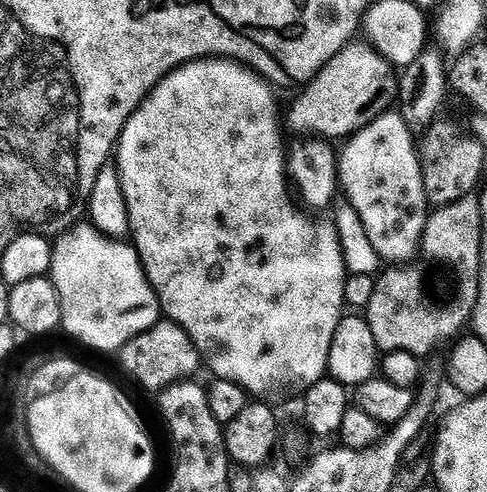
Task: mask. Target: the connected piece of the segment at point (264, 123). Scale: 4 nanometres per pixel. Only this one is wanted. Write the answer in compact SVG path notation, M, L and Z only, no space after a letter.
M202 59L202 60L199 60L199 61L191 61L191 62L189 62L189 64L188 64L188 65L182 65L182 66L181 66L181 68L180 68L180 69L174 69L174 70L173 70L173 72L172 72L172 73L168 73L168 75L167 75L167 76L166 76L166 77L164 77L164 78L163 78L163 79L162 79L162 80L161 80L161 82L159 82L159 83L158 83L158 85L157 85L157 86L155 86L155 87L154 87L154 89L153 89L153 90L151 90L151 92L149 92L149 95L148 95L148 97L146 97L146 99L145 99L145 102L143 102L143 104L142 104L142 105L141 105L141 106L139 106L139 107L138 107L138 108L137 108L137 110L136 110L136 111L134 111L134 113L133 113L133 114L132 114L132 115L131 115L131 119L130 119L130 120L129 120L129 122L127 122L127 124L125 124L125 130L124 130L124 131L122 131L122 133L121 133L121 136L120 136L120 138L119 138L119 140L118 140L118 142L117 142L117 144L116 144L116 146L115 146L115 164L116 164L116 167L117 167L117 173L118 173L118 175L119 175L119 176L120 176L120 177L121 177L121 186L122 186L122 187L123 187L123 195L124 195L124 196L125 196L125 198L126 198L126 199L127 199L127 211L128 211L128 212L129 212L129 232L130 232L130 234L131 234L131 244L132 244L132 246L133 246L133 248L134 248L134 249L136 249L136 251L137 251L137 254L139 254L139 256L140 256L140 257L141 257L141 266L142 266L142 267L144 267L144 269L145 269L145 275L146 275L146 277L148 277L148 278L149 278L149 285L150 285L150 286L151 286L151 287L152 287L152 289L153 289L153 290L154 290L154 291L155 291L155 295L156 295L156 296L157 296L157 301L158 301L158 302L159 302L159 304L161 304L161 312L162 312L162 314L164 314L164 316L165 316L165 317L166 317L166 318L168 318L168 320L171 320L171 321L173 321L173 322L175 322L175 323L176 323L176 325L178 325L178 326L179 326L179 327L183 327L183 331L187 331L187 335L188 335L188 336L189 336L189 337L190 337L190 339L192 339L192 340L193 340L193 342L194 342L194 343L195 343L195 347L196 347L196 348L197 348L197 349L198 349L198 350L199 350L199 352L201 352L201 360L202 360L202 362L204 362L204 364L205 364L205 365L206 365L206 366L207 366L207 369L208 369L208 365L209 365L209 369L210 369L210 371L211 371L211 372L213 372L213 374L212 374L212 376L213 376L213 377L214 377L214 378L217 378L217 379L220 379L220 380L223 380L223 381L230 381L230 382L231 382L231 383L233 383L233 384L235 384L235 385L237 385L237 386L239 386L239 388L240 388L240 389L243 389L243 390L245 390L245 392L246 392L246 394L248 394L248 396L249 396L249 397L250 397L250 398L253 398L253 399L256 399L256 400L257 400L257 401L258 401L258 402L261 402L261 403L274 403L274 402L273 402L273 401L289 401L289 400L291 400L291 399L292 399L292 397L297 397L297 399L301 399L301 398L304 398L304 396L305 396L305 392L306 392L306 391L307 391L307 390L309 390L309 389L310 389L310 388L311 388L311 387L315 387L315 383L319 383L319 382L320 382L320 381L324 381L324 380L326 380L326 377L327 377L327 370L328 370L328 368L329 368L329 351L330 351L330 349L331 349L331 339L332 339L332 338L333 338L333 336L334 336L334 335L335 335L335 327L339 327L339 323L340 323L340 322L341 322L341 319L342 319L342 316L343 316L343 310L341 310L341 308L343 308L343 309L345 309L345 308L346 308L346 305L347 305L347 304L346 304L346 302L345 302L345 297L344 297L344 285L345 285L345 280L346 280L346 278L347 278L347 270L346 270L346 267L345 267L345 256L344 256L344 255L343 255L343 251L342 251L342 250L341 250L341 239L340 239L340 236L339 236L339 234L338 234L338 232L337 232L337 226L336 226L336 224L333 224L333 223L330 223L330 225L328 225L328 223L327 223L327 222L325 222L325 221L312 221L312 219L311 219L311 218L309 218L309 217L308 217L308 215L307 215L307 214L305 214L305 213L304 213L304 211L305 211L305 212L306 212L306 210L305 210L305 209L304 209L304 208L301 208L301 209L302 209L302 210L301 210L301 209L297 209L297 205L296 205L296 203L295 203L295 202L293 202L293 197L292 197L292 195L291 195L291 194L289 194L289 185L290 185L290 186L291 186L291 177L290 177L290 174L289 174L289 173L288 173L288 172L287 172L287 165L286 165L286 169L285 169L285 141L284 141L284 139L283 139L283 138L281 138L281 121L280 121L280 119L279 119L279 118L277 118L277 97L276 97L276 95L275 95L275 94L273 94L273 89L272 89L272 87L271 87L271 86L269 86L269 85L268 85L268 83L267 83L267 82L265 82L265 81L268 81L268 80L266 80L266 78L265 78L265 77L264 77L264 76L262 76L262 74L260 74L260 73L258 73L258 72L257 72L257 70L256 70L256 69L254 69L254 68L252 68L252 67L250 67L250 66L248 66L248 65L246 65L246 64L244 64L244 63L242 63L242 62L240 62L240 61L234 61L234 60L232 60L232 59Z

